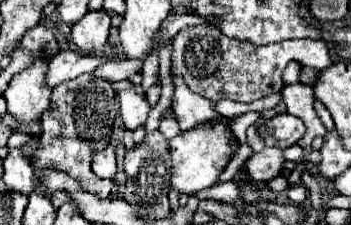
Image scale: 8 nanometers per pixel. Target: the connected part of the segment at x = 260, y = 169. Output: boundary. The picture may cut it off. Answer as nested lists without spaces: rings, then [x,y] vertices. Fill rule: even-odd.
[[[266,148],[262,152],[254,152],[246,160],[246,172],[250,172],[256,182],[270,182],[272,178],[282,174],[284,164],[286,160],[280,148]]]

